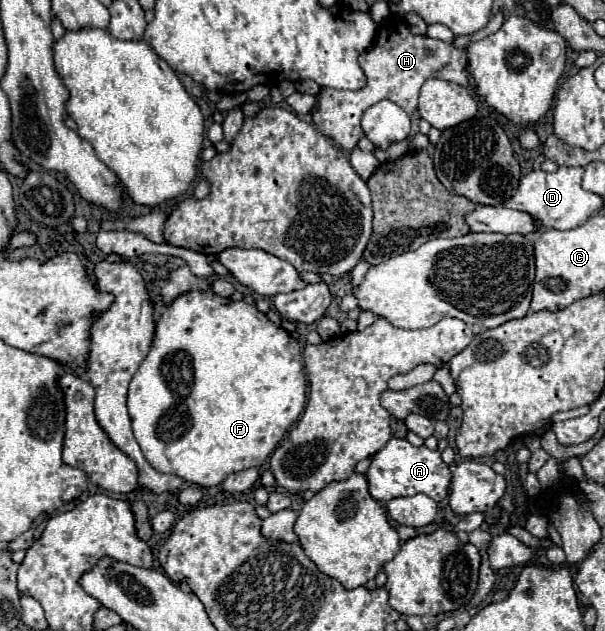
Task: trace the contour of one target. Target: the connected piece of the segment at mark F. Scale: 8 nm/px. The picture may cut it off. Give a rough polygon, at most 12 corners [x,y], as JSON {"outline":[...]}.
{"outline":[[212,289],[164,309],[130,381],[154,469],[260,467],[306,403],[302,351]]}

